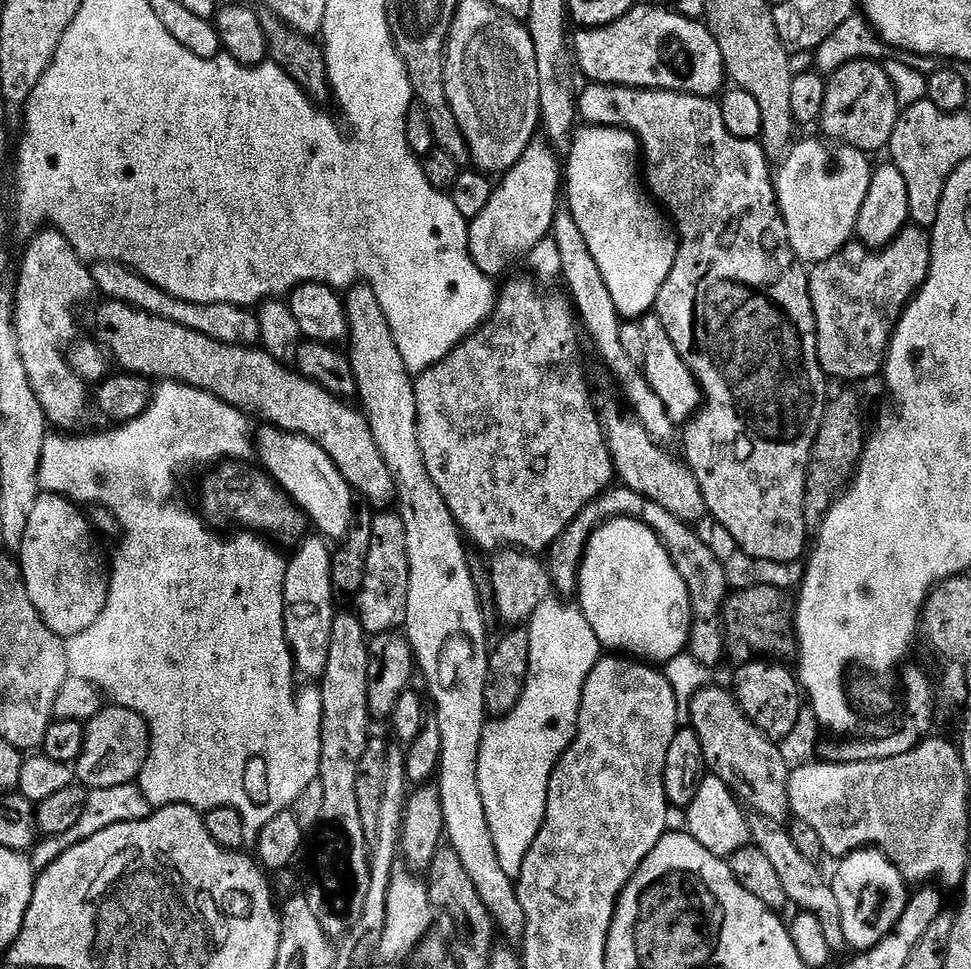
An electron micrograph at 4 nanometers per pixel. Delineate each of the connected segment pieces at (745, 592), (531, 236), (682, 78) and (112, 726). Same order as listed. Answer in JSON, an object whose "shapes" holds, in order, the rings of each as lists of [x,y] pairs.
{"shapes":[[[[754,586],[735,590],[725,599],[722,609],[722,648],[732,660],[739,661],[740,640],[760,658],[784,658],[797,655],[794,600],[785,589]]],[[[533,142],[530,147],[522,154],[522,158],[518,158],[518,162],[513,168],[509,168],[507,172],[503,173],[501,184],[497,183],[492,189],[492,197],[490,202],[486,206],[486,210],[482,210],[482,214],[478,214],[478,218],[474,218],[468,226],[468,249],[470,250],[470,258],[474,262],[474,266],[478,266],[478,270],[482,270],[482,274],[491,276],[493,278],[499,278],[507,268],[512,268],[520,259],[531,257],[534,246],[538,246],[543,240],[549,239],[552,230],[552,219],[555,216],[558,205],[556,202],[561,201],[562,198],[562,164],[556,161],[556,155],[558,155],[557,149],[553,145],[547,142]]],[[[650,2],[641,3],[618,18],[618,22],[610,22],[610,26],[577,31],[574,36],[574,64],[580,67],[581,74],[585,76],[583,79],[594,84],[665,88],[668,92],[688,92],[691,96],[709,98],[715,97],[726,84],[722,50],[718,50],[718,42],[714,42],[708,25],[672,12],[669,8],[656,8]]],[[[101,707],[99,714],[87,721],[82,752],[74,765],[75,779],[89,790],[133,783],[148,757],[148,745],[147,720],[129,708]]]]}

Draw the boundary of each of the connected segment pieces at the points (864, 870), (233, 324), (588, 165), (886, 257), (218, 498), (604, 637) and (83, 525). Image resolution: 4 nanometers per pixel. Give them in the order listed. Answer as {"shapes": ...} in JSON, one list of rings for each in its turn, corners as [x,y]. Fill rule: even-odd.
{"shapes":[[[[861,848],[843,857],[837,864],[840,865],[836,868],[836,877],[832,876],[830,883],[841,911],[844,944],[856,948],[852,950],[857,953],[866,952],[882,942],[882,938],[886,938],[886,934],[896,925],[896,920],[902,918],[910,888],[894,862],[874,848]]],[[[116,260],[95,261],[91,265],[91,270],[97,291],[107,300],[122,301],[123,304],[130,305],[132,308],[154,313],[158,317],[177,322],[180,326],[206,334],[208,338],[226,345],[255,347],[260,342],[258,316],[251,309],[234,306],[232,303],[183,302],[182,299],[176,299],[173,295],[166,294],[164,290],[154,286],[143,275]]],[[[584,126],[573,135],[570,151],[566,160],[566,202],[572,213],[574,222],[578,222],[578,230],[582,230],[582,238],[586,238],[586,246],[590,246],[590,254],[594,254],[594,262],[598,262],[598,270],[602,270],[602,278],[606,282],[606,290],[610,290],[610,298],[614,298],[614,306],[624,318],[643,318],[656,307],[656,299],[662,290],[662,282],[670,278],[670,270],[674,266],[676,257],[677,237],[666,219],[665,213],[658,207],[657,201],[646,191],[642,183],[642,168],[638,163],[641,155],[640,141],[636,139],[635,132],[630,132],[626,128],[597,128],[595,126]]],[[[905,226],[885,248],[879,250],[870,250],[865,244],[859,242],[849,242],[845,248],[838,250],[838,254],[834,254],[830,258],[826,258],[821,264],[811,265],[808,272],[808,289],[810,290],[810,302],[814,310],[814,322],[816,323],[816,353],[818,354],[818,362],[823,370],[825,377],[836,380],[868,380],[871,376],[879,377],[884,366],[884,357],[888,355],[888,347],[892,341],[892,332],[898,326],[900,316],[904,313],[910,301],[916,297],[920,287],[926,282],[926,278],[930,274],[930,266],[932,265],[932,238],[925,229],[915,226]]],[[[221,462],[209,471],[212,473],[205,478],[204,489],[200,492],[203,519],[212,526],[240,524],[236,526],[271,538],[280,546],[299,545],[310,528],[308,517],[263,467],[251,468],[250,465],[248,462]]],[[[617,518],[603,521],[592,529],[580,557],[578,607],[594,630],[601,649],[627,654],[641,662],[663,666],[688,646],[688,630],[692,627],[692,607],[686,582],[678,574],[664,544],[641,520]]],[[[51,494],[37,496],[34,510],[30,513],[30,526],[26,526],[26,538],[18,549],[18,559],[20,567],[24,569],[26,590],[30,590],[30,602],[34,602],[46,626],[50,626],[50,630],[65,638],[76,636],[82,630],[89,628],[106,606],[110,568],[106,560],[104,564],[92,537],[94,531],[88,523],[87,515],[71,500],[66,499],[65,496]]]]}

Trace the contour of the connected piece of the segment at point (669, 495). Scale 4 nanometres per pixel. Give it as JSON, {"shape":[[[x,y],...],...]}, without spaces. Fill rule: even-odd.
{"shape":[[[608,408],[602,412],[604,441],[608,444],[608,453],[612,456],[612,467],[619,483],[642,494],[650,502],[658,502],[658,506],[682,521],[699,521],[706,512],[704,495],[687,463],[679,459],[676,461],[668,453],[667,447],[657,444],[650,438],[650,434],[646,434],[635,415],[627,415],[623,416],[616,408]]]}

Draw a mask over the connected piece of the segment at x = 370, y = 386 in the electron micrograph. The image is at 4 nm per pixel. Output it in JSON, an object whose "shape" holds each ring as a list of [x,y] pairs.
{"shape":[[[361,282],[347,289],[343,301],[348,319],[346,355],[354,370],[354,378],[358,382],[358,404],[368,419],[368,425],[374,434],[374,442],[382,454],[382,462],[386,462],[386,470],[390,470],[392,475],[396,487],[396,500],[398,505],[400,504],[398,514],[406,526],[410,586],[404,628],[408,630],[413,628],[416,631],[416,636],[409,635],[408,641],[412,647],[415,663],[418,665],[419,675],[421,672],[425,682],[428,683],[428,692],[432,695],[430,704],[431,707],[432,704],[436,707],[434,723],[438,726],[438,734],[442,734],[442,758],[434,783],[440,789],[446,844],[458,854],[458,862],[462,862],[466,874],[470,874],[474,890],[478,890],[478,898],[482,898],[486,910],[492,915],[499,935],[519,941],[526,930],[526,914],[522,914],[522,902],[518,902],[514,880],[504,873],[498,860],[498,852],[491,838],[486,810],[483,808],[482,793],[476,778],[479,748],[486,723],[484,687],[488,682],[490,644],[488,646],[488,632],[484,629],[480,600],[472,582],[468,558],[464,554],[466,540],[455,518],[450,514],[450,506],[446,506],[446,498],[442,498],[442,490],[434,486],[434,478],[430,478],[430,470],[426,470],[426,462],[422,462],[422,446],[418,446],[416,425],[418,406],[414,376],[408,371],[406,362],[402,362],[402,354],[398,354],[398,342],[394,342],[390,322],[386,322],[386,314],[382,314],[378,296],[374,294],[369,284]]]}

